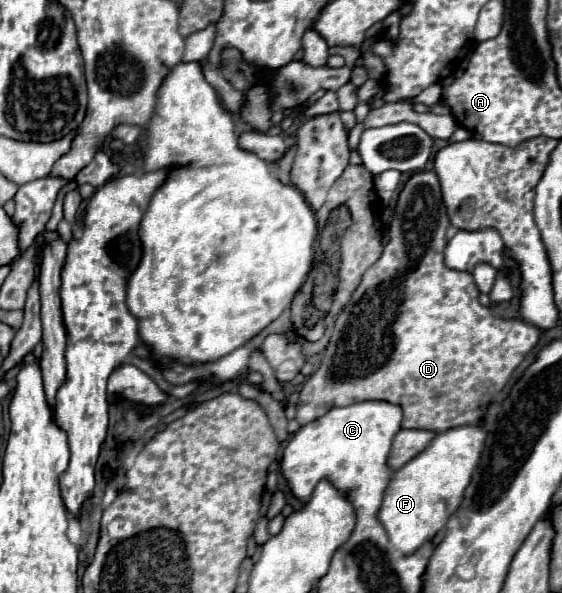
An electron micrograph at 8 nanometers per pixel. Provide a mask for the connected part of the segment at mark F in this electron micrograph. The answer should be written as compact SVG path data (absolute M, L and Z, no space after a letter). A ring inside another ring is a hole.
M476 425L454 427L440 433L422 453L418 453L402 469L394 471L392 481L384 493L378 519L398 551L406 555L414 553L446 525L448 517L458 509L472 471L478 465L484 439L486 431Z

